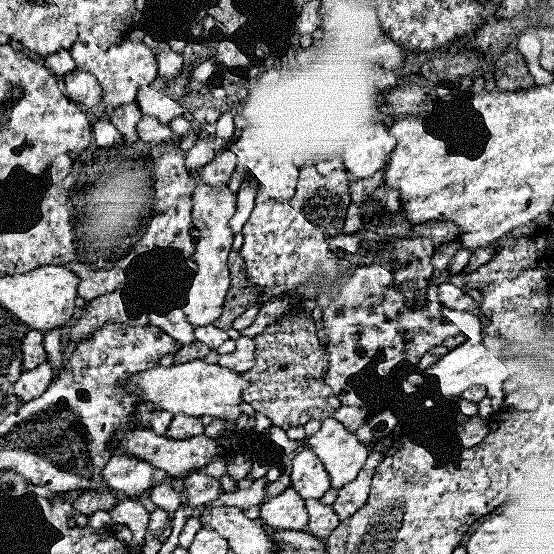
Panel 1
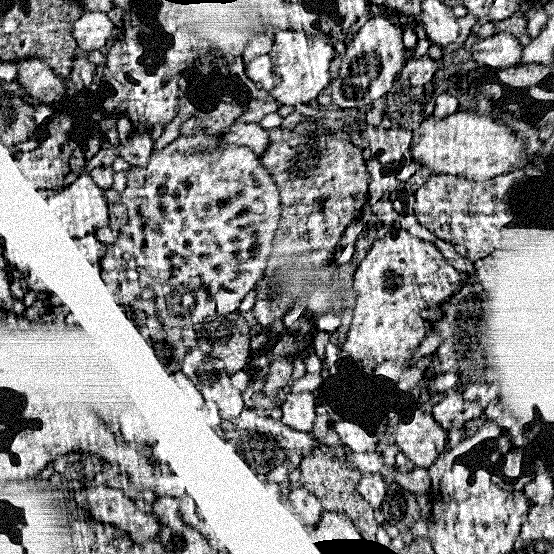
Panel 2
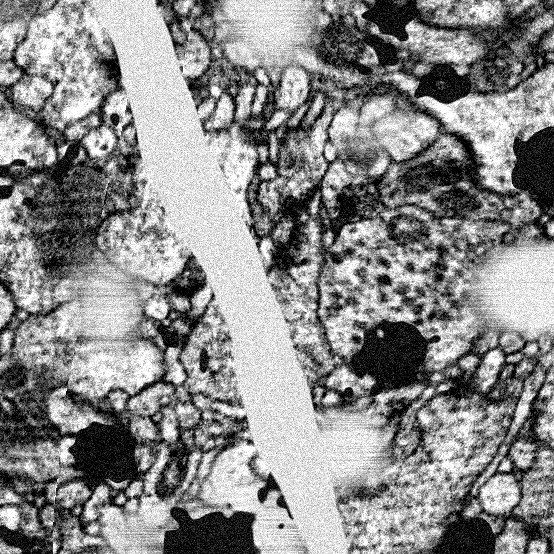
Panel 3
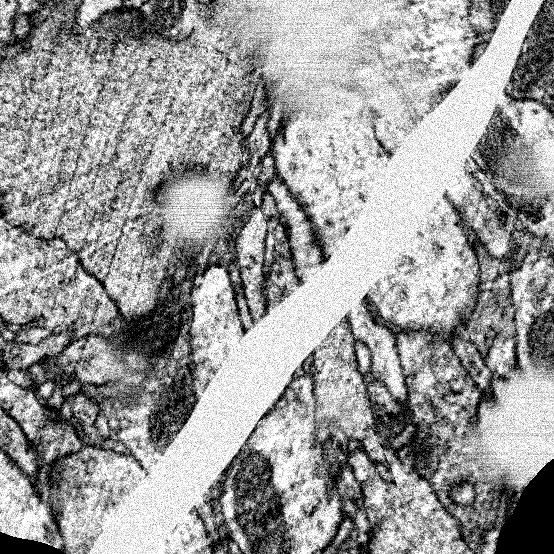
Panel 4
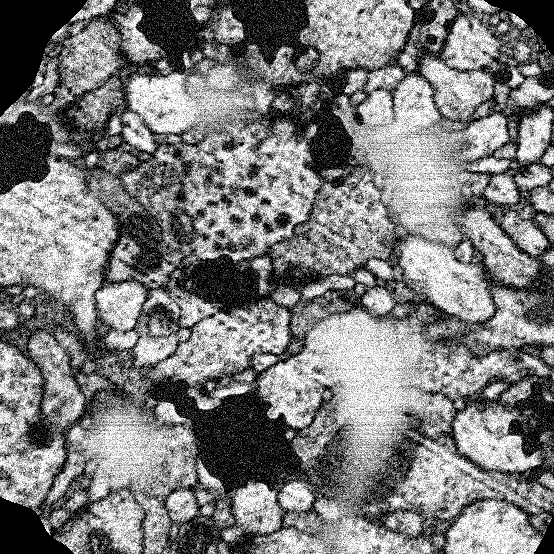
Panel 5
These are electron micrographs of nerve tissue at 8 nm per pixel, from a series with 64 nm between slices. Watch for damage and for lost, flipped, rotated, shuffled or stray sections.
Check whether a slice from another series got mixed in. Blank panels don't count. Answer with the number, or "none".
4

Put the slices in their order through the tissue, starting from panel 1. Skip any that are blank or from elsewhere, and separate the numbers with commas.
1, 5, 3, 2

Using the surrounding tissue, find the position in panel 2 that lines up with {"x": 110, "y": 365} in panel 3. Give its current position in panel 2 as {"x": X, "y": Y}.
{"x": 447, "y": 148}

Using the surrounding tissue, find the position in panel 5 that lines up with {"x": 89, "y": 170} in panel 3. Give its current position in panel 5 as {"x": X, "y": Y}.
{"x": 320, "y": 482}

